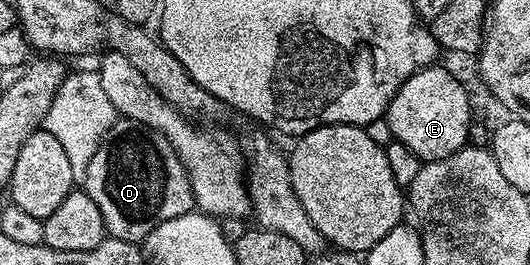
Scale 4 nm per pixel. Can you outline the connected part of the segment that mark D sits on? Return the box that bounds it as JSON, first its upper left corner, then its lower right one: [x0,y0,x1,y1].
[83,117,195,243]

